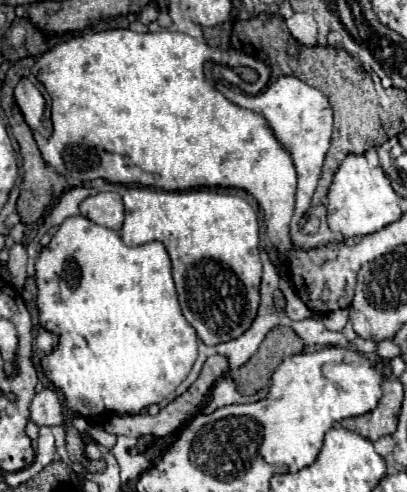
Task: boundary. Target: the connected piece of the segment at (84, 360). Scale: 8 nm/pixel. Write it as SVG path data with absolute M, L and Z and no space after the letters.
M72 216L66 218L62 222L62 226L58 228L58 232L52 236L50 244L46 248L42 248L38 260L35 264L35 280L38 286L38 312L40 312L40 324L44 328L48 328L50 332L58 334L60 342L54 348L52 354L48 354L42 360L42 368L48 374L50 382L64 394L66 406L70 412L74 412L76 416L84 416L90 418L94 414L94 422L102 424L104 420L100 420L104 414L114 412L114 414L140 414L140 410L148 408L150 404L160 404L162 400L166 400L190 374L196 356L198 356L198 338L194 328L184 320L178 298L176 298L176 288L174 288L174 280L172 280L172 270L170 270L170 256L164 248L164 244L160 242L148 242L142 246L126 246L120 238L118 232L98 226L92 220L84 218L84 216Z

